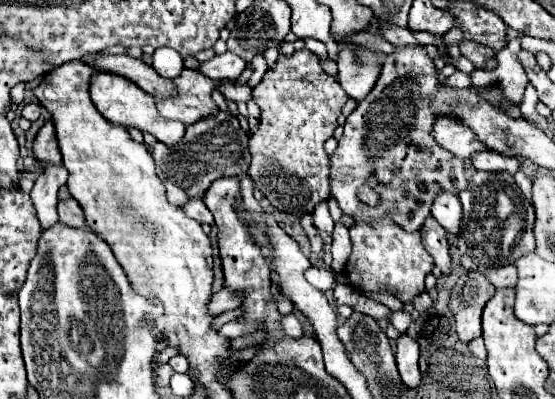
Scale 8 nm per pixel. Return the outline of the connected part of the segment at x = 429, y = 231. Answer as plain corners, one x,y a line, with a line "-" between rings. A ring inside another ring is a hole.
429,216
423,224
423,246
425,250
433,256
435,266
443,272
443,274
451,274
455,264
453,258
449,254
449,244
447,244
447,232
443,232
443,228
435,222
433,216

